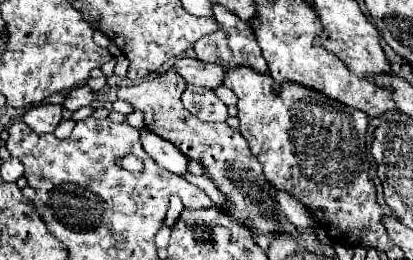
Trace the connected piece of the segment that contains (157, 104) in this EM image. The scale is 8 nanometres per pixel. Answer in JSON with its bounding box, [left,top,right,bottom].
[116,68,284,238]

